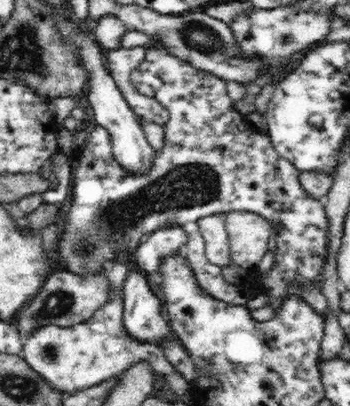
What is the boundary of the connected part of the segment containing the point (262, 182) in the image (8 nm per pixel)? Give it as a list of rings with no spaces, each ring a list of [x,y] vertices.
[[[150,46],[145,47],[145,58],[143,62],[137,66],[133,72],[131,72],[130,80],[131,83],[135,86],[135,89],[144,96],[153,97],[170,113],[170,120],[168,121],[167,127],[165,128],[165,148],[163,152],[157,156],[157,160],[153,160],[150,169],[139,175],[139,173],[129,173],[125,171],[125,167],[121,166],[121,163],[114,158],[113,150],[111,150],[111,141],[109,132],[105,132],[105,128],[101,126],[96,126],[93,128],[93,132],[86,135],[84,138],[87,141],[85,148],[83,148],[83,156],[81,156],[81,162],[79,162],[78,168],[75,170],[75,180],[72,180],[73,183],[73,204],[71,206],[71,212],[69,212],[69,220],[67,220],[67,232],[61,240],[61,254],[69,266],[69,271],[79,273],[79,276],[87,277],[91,274],[91,270],[97,270],[99,266],[103,266],[105,260],[111,260],[117,252],[121,250],[127,250],[127,248],[137,248],[137,242],[143,234],[151,234],[154,230],[163,228],[163,226],[174,226],[175,224],[182,226],[185,222],[197,222],[200,218],[214,215],[214,214],[226,214],[231,211],[253,211],[255,214],[262,215],[263,218],[267,218],[270,221],[272,230],[274,231],[274,238],[276,239],[276,255],[275,268],[271,272],[271,278],[263,278],[261,275],[261,282],[263,286],[275,296],[275,304],[281,302],[281,298],[285,298],[287,294],[283,292],[285,286],[289,284],[289,280],[313,280],[313,276],[321,270],[321,258],[325,258],[327,254],[327,217],[324,209],[324,201],[316,200],[311,197],[311,194],[307,193],[307,190],[303,189],[300,181],[300,170],[295,168],[295,165],[292,165],[286,158],[283,158],[279,153],[274,149],[274,143],[271,142],[271,139],[266,137],[260,137],[258,131],[252,127],[251,124],[246,124],[247,118],[241,115],[234,106],[233,100],[229,98],[227,91],[227,84],[225,81],[221,80],[214,74],[207,73],[205,71],[201,72],[199,69],[195,69],[195,66],[189,65],[187,62],[180,61],[179,58],[175,58],[172,54],[169,54],[167,49],[160,49],[159,46]]]

